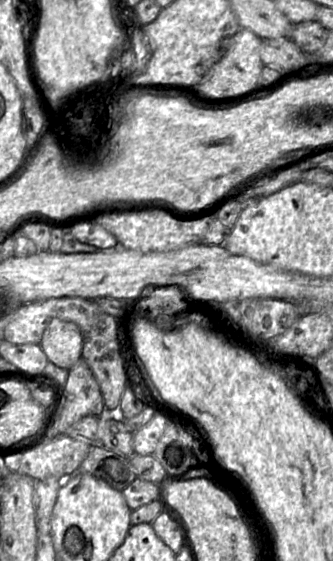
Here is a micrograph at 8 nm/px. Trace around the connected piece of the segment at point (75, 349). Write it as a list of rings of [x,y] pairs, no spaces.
[[[53,319],[39,345],[48,361],[70,370],[82,358],[83,333],[75,323]]]

